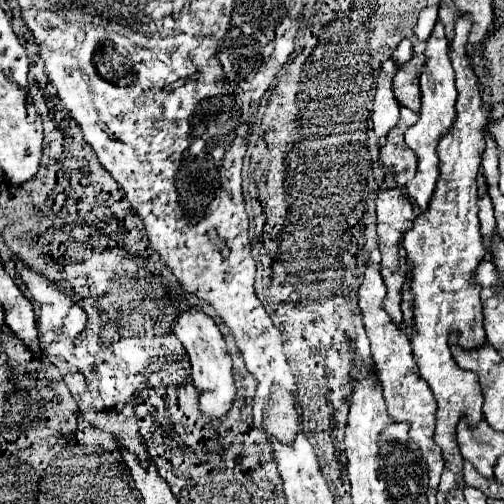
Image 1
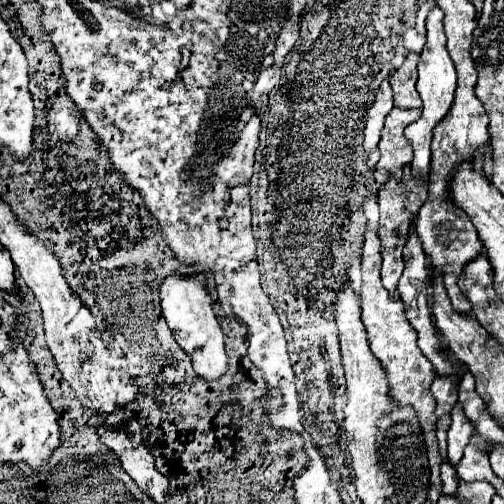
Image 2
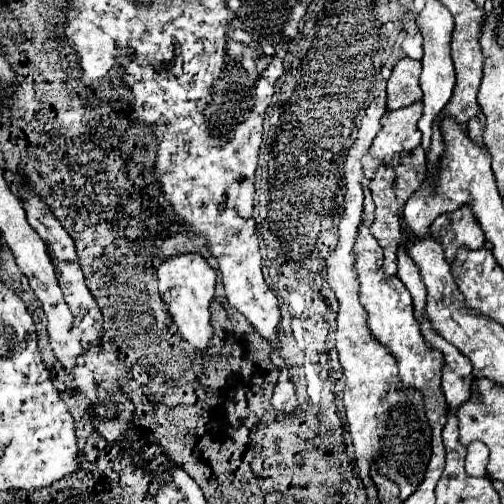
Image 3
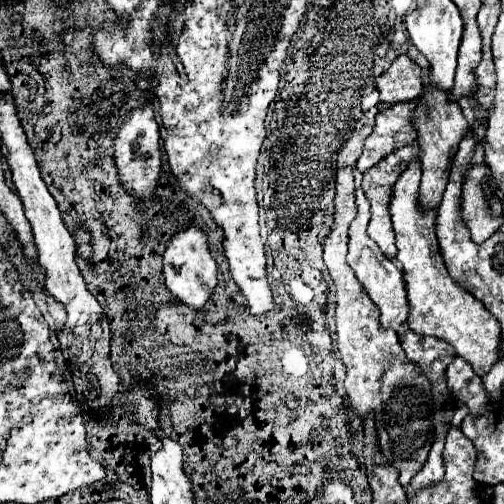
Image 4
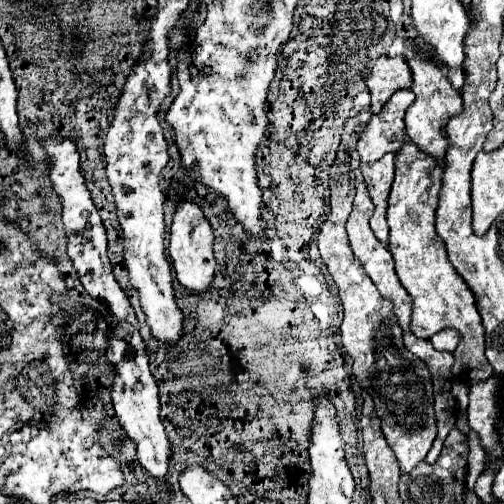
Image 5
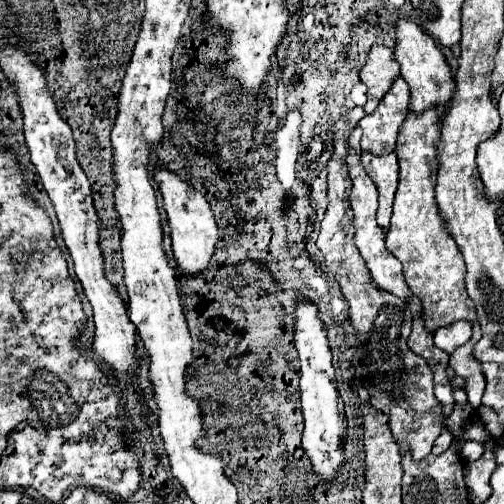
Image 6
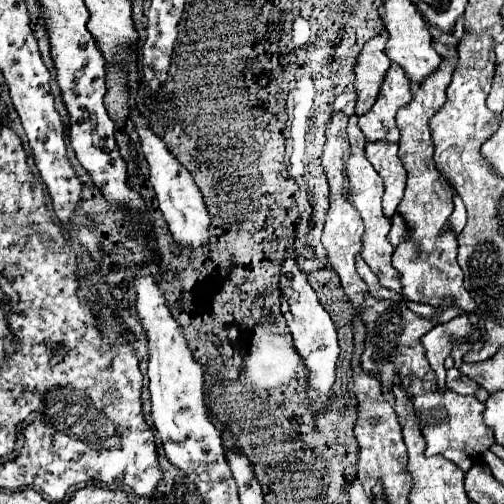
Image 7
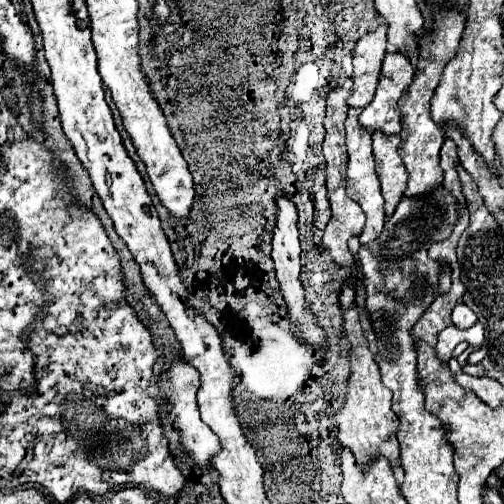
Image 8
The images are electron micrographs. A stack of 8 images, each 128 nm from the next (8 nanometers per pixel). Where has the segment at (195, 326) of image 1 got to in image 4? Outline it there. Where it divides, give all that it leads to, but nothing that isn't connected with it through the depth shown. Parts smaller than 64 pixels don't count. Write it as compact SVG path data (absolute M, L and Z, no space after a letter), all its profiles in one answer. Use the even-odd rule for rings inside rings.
M186 228L174 236L164 252L164 278L166 288L174 296L176 302L192 308L202 310L208 298L216 288L216 262L208 250L206 236L198 228Z

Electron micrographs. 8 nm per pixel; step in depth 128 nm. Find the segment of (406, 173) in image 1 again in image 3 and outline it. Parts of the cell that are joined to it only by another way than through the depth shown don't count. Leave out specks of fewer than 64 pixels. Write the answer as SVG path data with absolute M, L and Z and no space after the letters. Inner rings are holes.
M422 102L400 110L388 110L382 116L382 130L376 134L368 154L380 164L388 164L396 154L414 150L420 144L420 132L416 128L420 116Z

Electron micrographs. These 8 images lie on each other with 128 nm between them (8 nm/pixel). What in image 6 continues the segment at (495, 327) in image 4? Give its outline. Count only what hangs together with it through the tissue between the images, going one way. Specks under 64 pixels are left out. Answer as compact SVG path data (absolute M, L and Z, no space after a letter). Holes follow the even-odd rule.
M424 112L424 116L412 116L404 120L398 140L396 156L400 164L400 180L394 198L394 212L390 230L386 234L386 248L402 262L404 280L410 290L422 300L422 318L426 330L438 330L438 326L448 326L456 320L468 320L472 324L472 338L450 354L450 368L456 376L466 380L466 394L472 408L478 408L484 394L484 374L482 362L474 356L474 346L482 337L481 326L474 314L474 302L464 286L464 260L452 236L446 232L444 222L438 218L438 208L434 200L434 186L438 174L438 152L436 142L440 140L438 112Z

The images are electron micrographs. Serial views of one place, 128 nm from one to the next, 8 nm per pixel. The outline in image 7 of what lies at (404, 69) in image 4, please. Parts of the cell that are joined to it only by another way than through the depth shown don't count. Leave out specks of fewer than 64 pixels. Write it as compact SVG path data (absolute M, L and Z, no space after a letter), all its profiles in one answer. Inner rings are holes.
M380 34L372 40L368 40L358 56L356 62L356 90L358 90L358 104L356 104L356 114L362 116L364 112L368 112L372 108L372 104L376 102L376 96L380 92L380 84L384 80L384 74L390 68L390 60L384 54L384 46L386 46L388 34Z

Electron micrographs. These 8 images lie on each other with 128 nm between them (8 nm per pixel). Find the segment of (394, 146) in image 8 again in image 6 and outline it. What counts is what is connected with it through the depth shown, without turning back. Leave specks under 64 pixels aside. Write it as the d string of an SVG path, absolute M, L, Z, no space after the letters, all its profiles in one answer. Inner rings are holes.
M364 152L362 166L378 188L378 214L376 214L378 226L388 230L390 214L392 214L392 200L394 200L396 186L398 186L396 154L392 152L388 156L372 156Z

